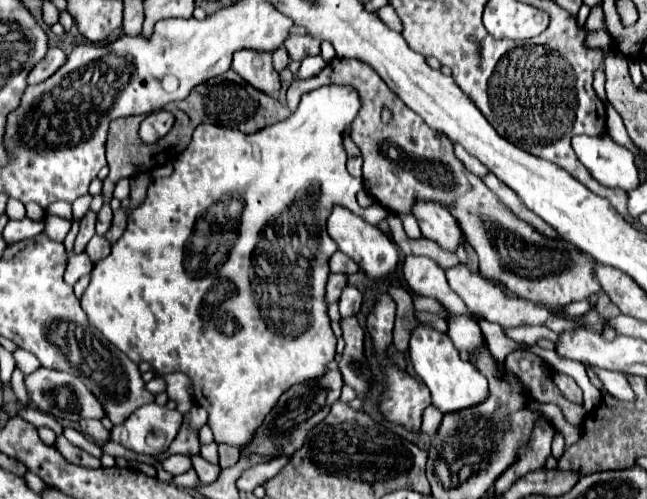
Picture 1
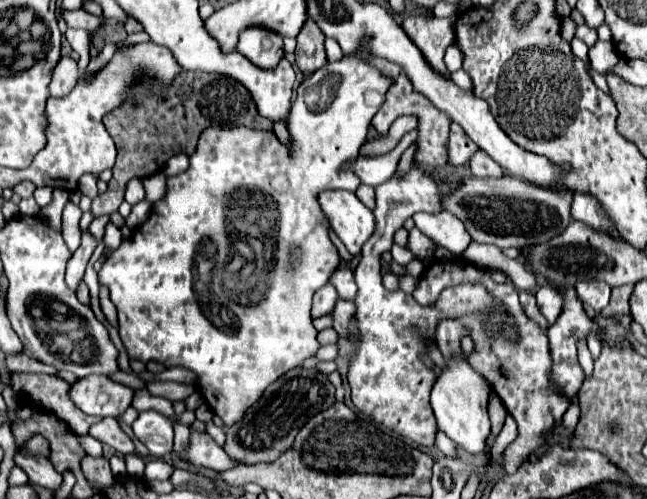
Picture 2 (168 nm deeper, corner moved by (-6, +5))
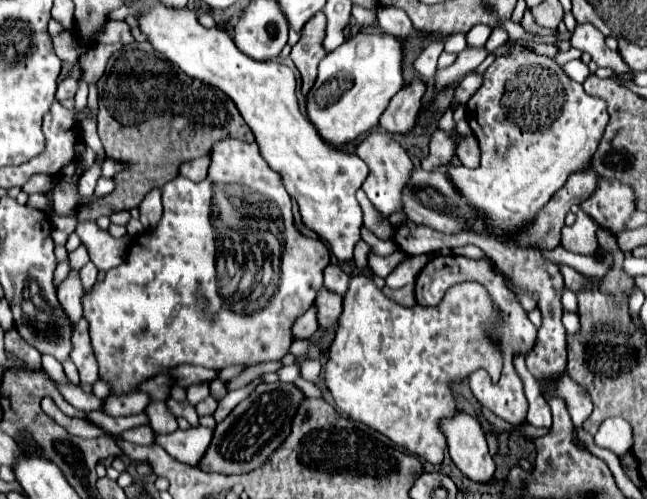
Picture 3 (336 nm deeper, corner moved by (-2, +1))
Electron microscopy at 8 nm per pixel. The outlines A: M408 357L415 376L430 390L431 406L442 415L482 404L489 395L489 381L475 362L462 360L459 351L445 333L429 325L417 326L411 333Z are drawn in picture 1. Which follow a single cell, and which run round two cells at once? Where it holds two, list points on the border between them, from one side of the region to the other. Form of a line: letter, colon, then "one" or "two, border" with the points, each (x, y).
A: one

